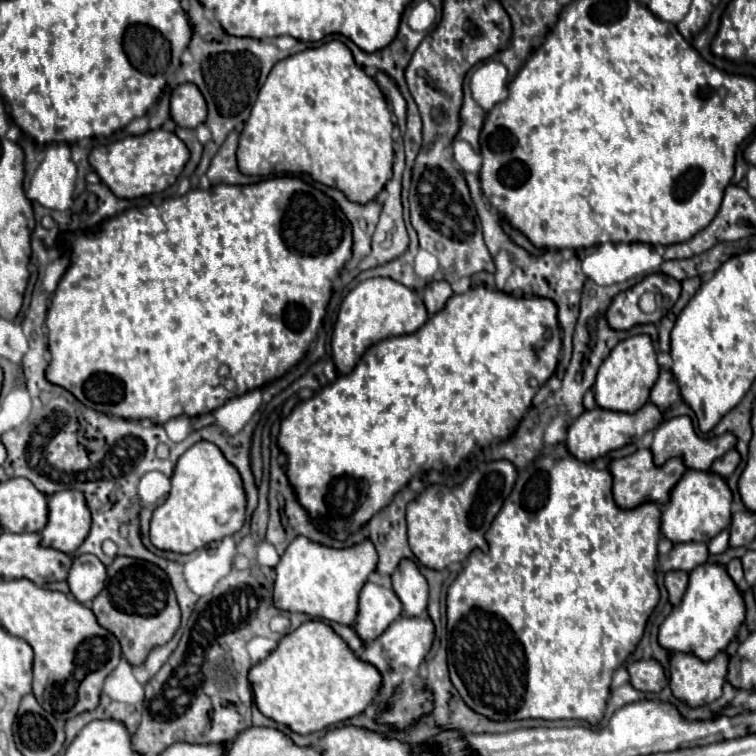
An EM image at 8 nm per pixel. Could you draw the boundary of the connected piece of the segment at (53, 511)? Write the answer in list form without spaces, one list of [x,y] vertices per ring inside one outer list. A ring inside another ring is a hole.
[[[79,490],[55,492],[49,496],[47,506],[49,520],[39,532],[41,546],[73,554],[85,540],[91,526],[91,514],[87,512],[83,494]]]

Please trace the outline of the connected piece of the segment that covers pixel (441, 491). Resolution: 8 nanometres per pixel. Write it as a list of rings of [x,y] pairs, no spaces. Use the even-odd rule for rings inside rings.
[[[497,460],[489,462],[485,472],[473,470],[461,486],[429,486],[423,490],[419,498],[407,506],[407,540],[415,558],[431,570],[443,570],[453,562],[467,560],[475,548],[487,552],[485,534],[511,494],[515,480],[515,466],[509,460]]]

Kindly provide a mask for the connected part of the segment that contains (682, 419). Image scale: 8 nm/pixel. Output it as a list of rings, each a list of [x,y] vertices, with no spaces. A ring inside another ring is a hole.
[[[679,416],[679,418],[671,418],[667,422],[661,422],[657,426],[657,430],[653,432],[653,444],[651,444],[651,452],[653,452],[653,460],[657,466],[663,466],[667,460],[671,458],[681,458],[685,468],[689,470],[709,470],[709,466],[713,464],[713,460],[717,460],[719,456],[723,456],[725,452],[729,452],[735,446],[735,436],[733,434],[723,434],[711,440],[703,440],[695,434],[693,424],[687,416]]]

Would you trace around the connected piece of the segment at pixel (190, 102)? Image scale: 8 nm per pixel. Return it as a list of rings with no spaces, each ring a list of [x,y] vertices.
[[[181,84],[171,94],[171,118],[181,128],[195,128],[205,122],[207,106],[195,84]]]

